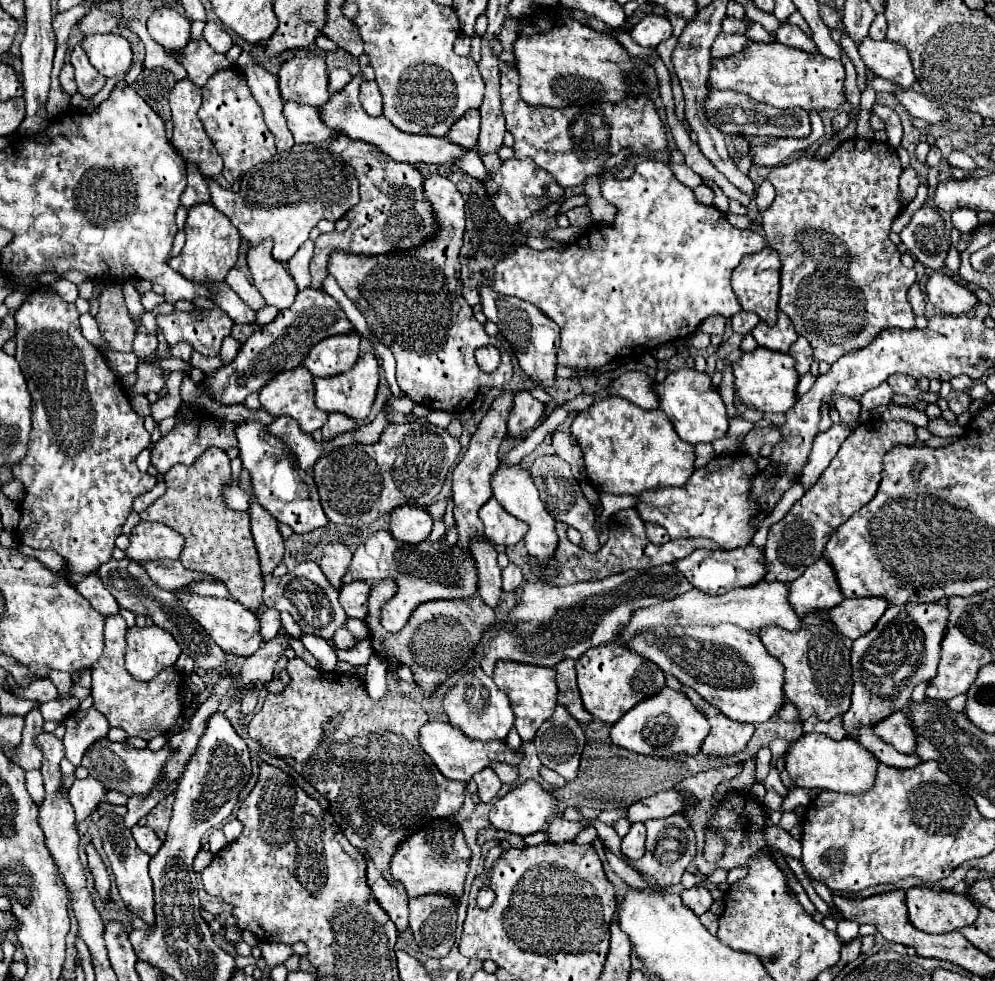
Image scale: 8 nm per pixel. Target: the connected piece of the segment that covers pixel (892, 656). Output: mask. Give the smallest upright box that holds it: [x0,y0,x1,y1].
[843,600,949,738]

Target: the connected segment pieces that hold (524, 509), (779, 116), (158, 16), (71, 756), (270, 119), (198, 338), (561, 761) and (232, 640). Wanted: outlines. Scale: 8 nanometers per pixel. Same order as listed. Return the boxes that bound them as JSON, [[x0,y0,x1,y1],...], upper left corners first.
[[491,464,561,576],[705,92,811,138],[147,8,191,52],[65,708,109,766],[237,52,295,150],[157,308,233,356],[533,704,585,780],[175,592,263,656]]

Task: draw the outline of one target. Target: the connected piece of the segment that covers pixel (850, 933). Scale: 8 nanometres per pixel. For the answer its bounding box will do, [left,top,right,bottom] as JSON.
[837,920,859,942]

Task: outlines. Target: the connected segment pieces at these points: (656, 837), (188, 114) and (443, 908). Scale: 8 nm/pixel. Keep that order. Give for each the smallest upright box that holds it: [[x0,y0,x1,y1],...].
[[629,814,695,886],[169,80,223,178],[409,894,457,958]]

